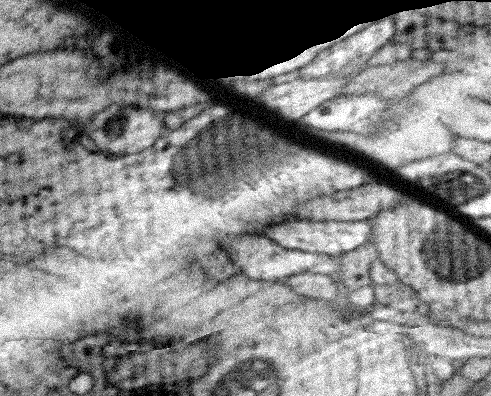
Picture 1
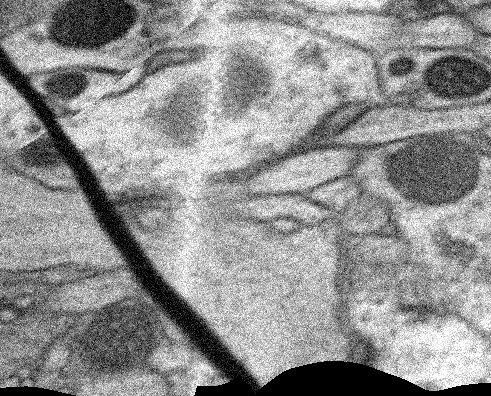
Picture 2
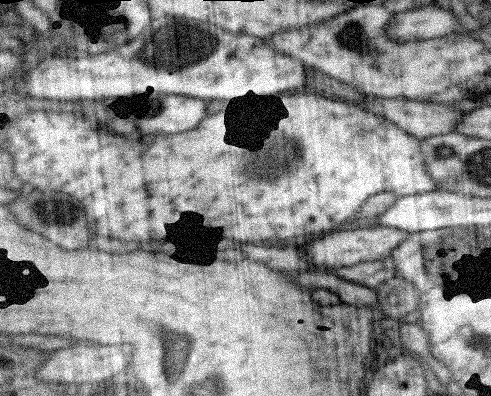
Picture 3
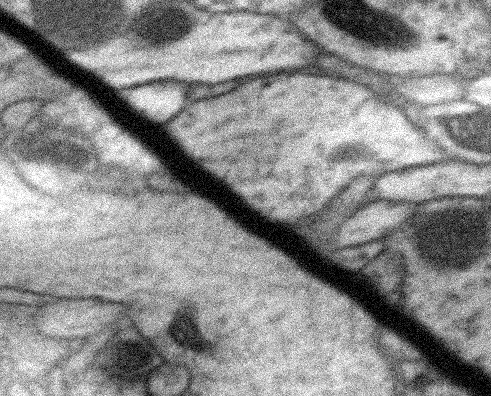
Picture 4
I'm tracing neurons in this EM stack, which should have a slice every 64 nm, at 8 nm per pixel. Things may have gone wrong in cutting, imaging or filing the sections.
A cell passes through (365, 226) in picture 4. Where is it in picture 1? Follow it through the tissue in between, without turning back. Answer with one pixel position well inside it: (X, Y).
(325, 237)

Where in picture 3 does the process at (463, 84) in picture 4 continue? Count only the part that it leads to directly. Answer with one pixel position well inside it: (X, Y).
(422, 121)

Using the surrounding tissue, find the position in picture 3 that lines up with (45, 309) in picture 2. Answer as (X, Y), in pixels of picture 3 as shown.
(46, 374)

